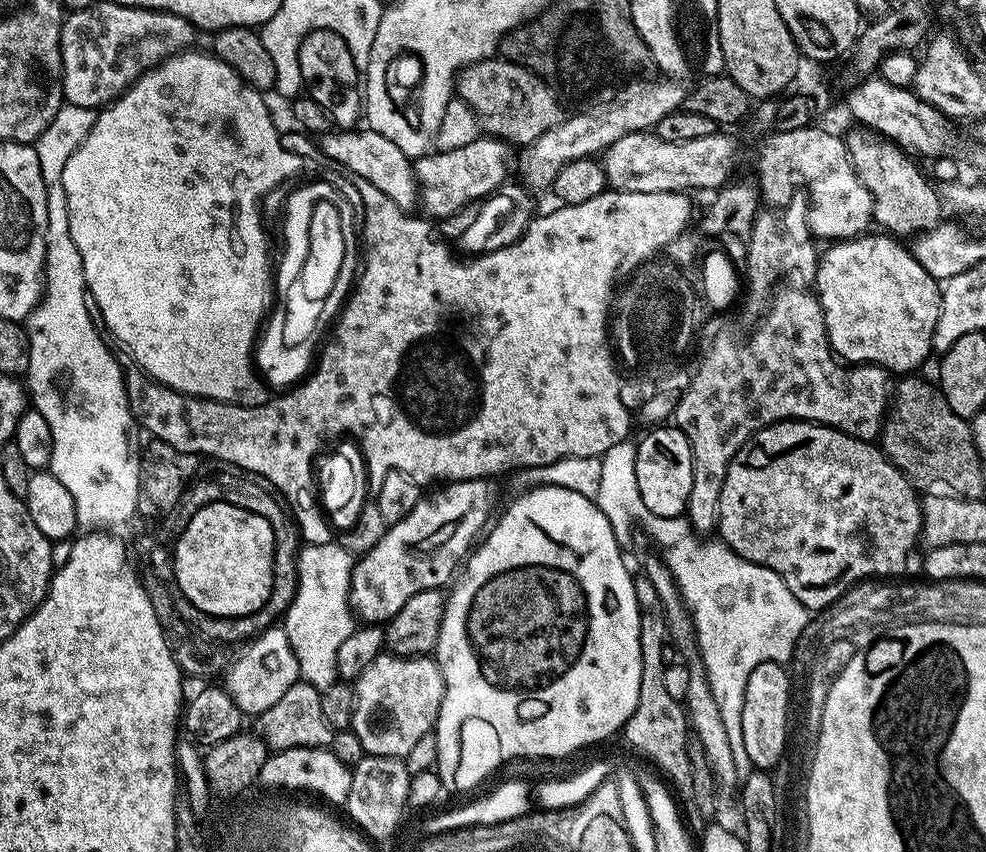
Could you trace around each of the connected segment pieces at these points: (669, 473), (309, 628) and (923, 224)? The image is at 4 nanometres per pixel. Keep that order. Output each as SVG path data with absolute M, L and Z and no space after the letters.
M656 426L636 444L636 485L648 512L684 516L692 485L692 451L686 434L675 426Z
M343 543L304 544L300 549L300 577L296 597L282 618L282 627L287 634L287 640L295 652L295 657L298 658L300 680L314 686L321 693L337 682L338 649L356 627L356 616L348 600L353 563L354 557L351 552L344 549Z
M856 130L860 132L852 132L846 136L848 146L848 157L852 159L854 170L858 174L860 181L866 186L866 190L870 190L872 195L872 218L878 225L881 224L885 233L891 234L897 238L915 237L921 232L928 232L936 224L941 223L942 205L940 196L933 183L927 175L920 173L911 155L905 152L905 149L897 146L895 143L889 142L887 139L881 138L879 135L873 134L868 130Z

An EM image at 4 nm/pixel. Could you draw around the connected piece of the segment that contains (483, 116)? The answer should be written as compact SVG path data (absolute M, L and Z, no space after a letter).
M503 58L479 60L477 64L459 69L454 92L476 111L480 127L489 137L512 146L532 144L546 134L546 130L558 126L562 119L557 93L552 85L528 68Z

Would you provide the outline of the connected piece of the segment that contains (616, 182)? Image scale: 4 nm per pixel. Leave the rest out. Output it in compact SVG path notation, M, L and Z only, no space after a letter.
M717 130L714 134L710 134L710 138L694 138L694 142L662 142L662 138L658 138L655 131L635 132L634 134L626 134L626 138L618 138L618 142L614 142L607 150L602 153L602 163L604 173L608 179L608 188L617 192L637 192L638 194L658 194L659 192L683 192L691 193L691 188L712 188L711 190L719 190L733 179L732 171L736 168L736 144L728 136L723 136L723 131Z

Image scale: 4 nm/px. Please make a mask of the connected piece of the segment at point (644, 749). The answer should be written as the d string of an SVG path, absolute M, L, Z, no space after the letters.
M638 574L633 577L635 582L635 597L638 600L639 608L639 645L642 646L642 678L639 679L638 706L625 719L622 725L622 732L628 739L628 744L636 752L641 752L647 763L653 769L662 771L668 775L667 783L671 785L677 793L684 795L684 798L690 798L694 794L694 778L690 770L690 754L688 753L688 741L690 739L690 725L688 723L688 714L685 705L681 701L670 698L670 693L666 691L666 685L662 679L664 666L662 664L661 653L662 646L668 642L668 619L665 614L665 608L662 606L661 598L658 596L654 584L650 582L648 576Z

